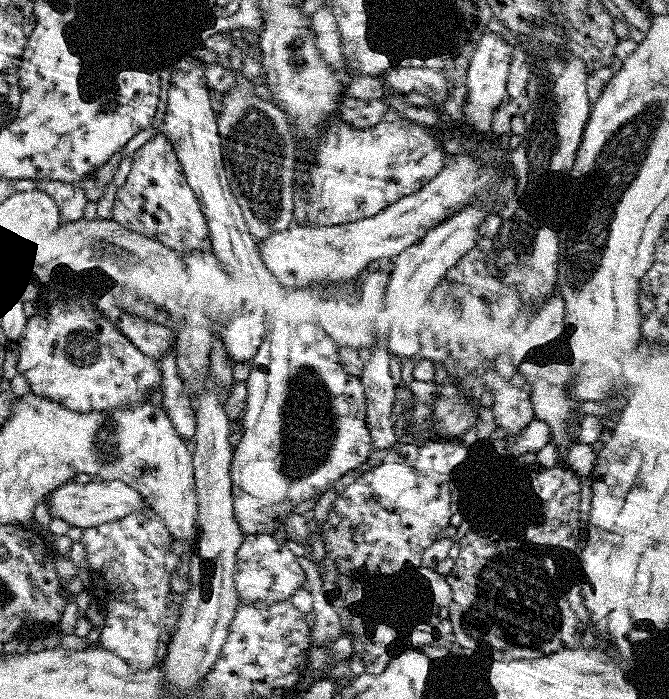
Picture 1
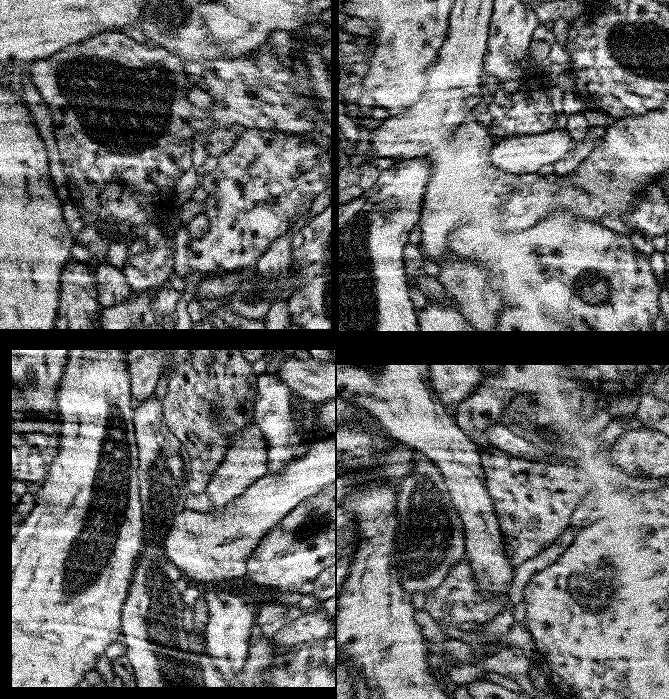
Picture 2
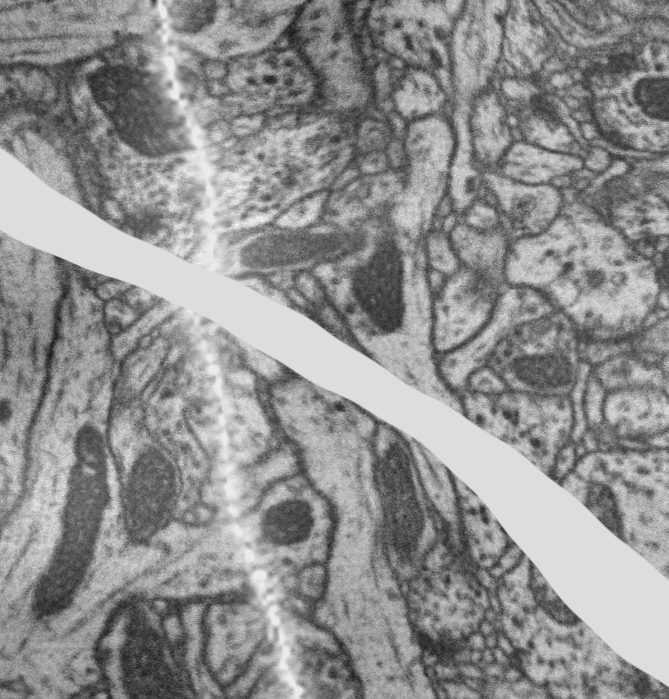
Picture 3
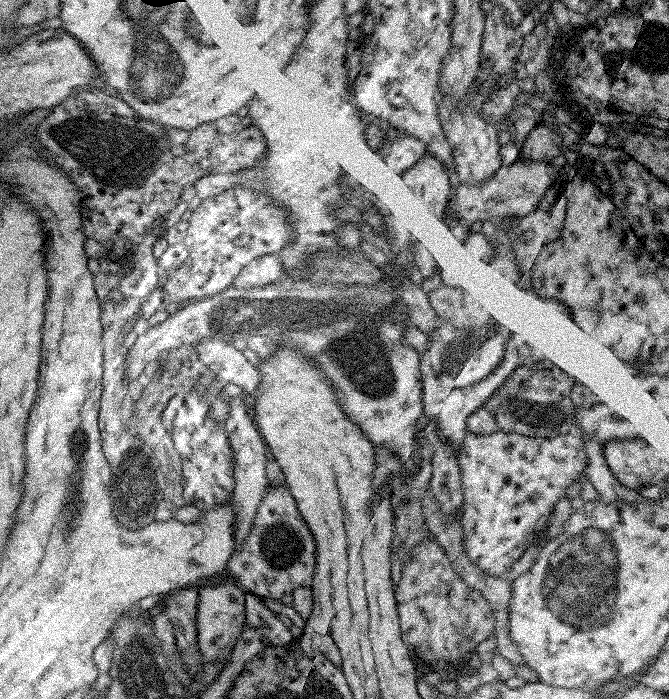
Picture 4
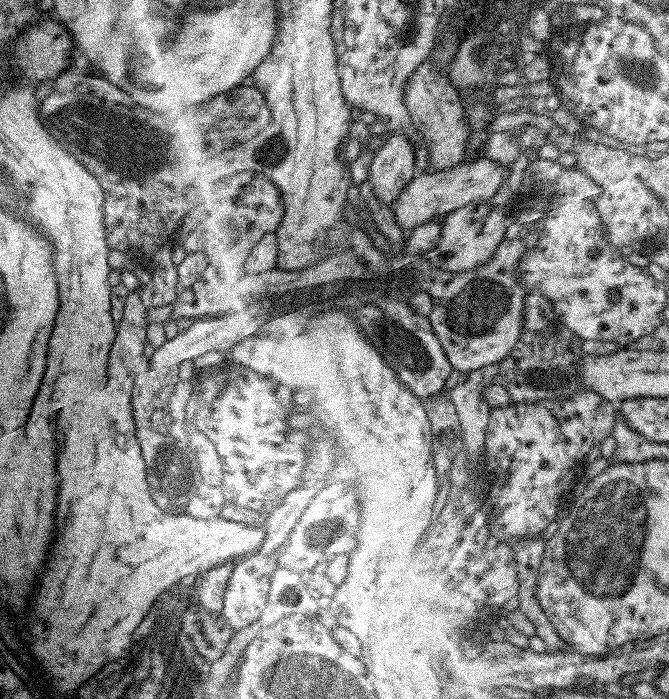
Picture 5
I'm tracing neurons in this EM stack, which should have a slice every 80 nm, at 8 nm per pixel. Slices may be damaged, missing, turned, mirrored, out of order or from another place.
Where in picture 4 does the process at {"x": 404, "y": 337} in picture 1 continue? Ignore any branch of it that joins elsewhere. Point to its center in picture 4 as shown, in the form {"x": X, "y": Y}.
{"x": 250, "y": 449}

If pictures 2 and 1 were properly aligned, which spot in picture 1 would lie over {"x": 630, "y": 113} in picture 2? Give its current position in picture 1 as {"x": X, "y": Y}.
{"x": 1, "y": 522}

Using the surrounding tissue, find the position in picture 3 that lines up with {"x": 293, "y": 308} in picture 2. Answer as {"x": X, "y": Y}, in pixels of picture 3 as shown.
{"x": 313, "y": 270}

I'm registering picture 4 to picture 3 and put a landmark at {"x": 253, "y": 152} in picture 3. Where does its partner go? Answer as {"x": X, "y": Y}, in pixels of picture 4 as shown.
{"x": 212, "y": 212}

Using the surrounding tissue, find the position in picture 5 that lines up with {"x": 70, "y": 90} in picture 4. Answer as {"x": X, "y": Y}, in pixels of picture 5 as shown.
{"x": 62, "y": 72}

